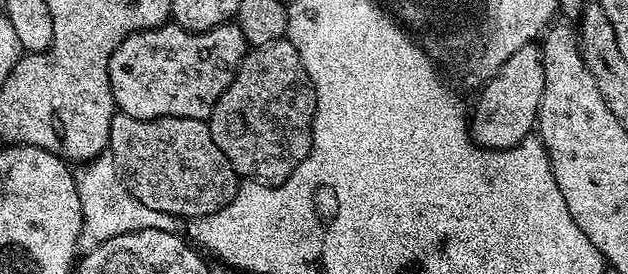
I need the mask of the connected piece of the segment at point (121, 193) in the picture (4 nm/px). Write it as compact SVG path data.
M107 151L84 166L82 173L76 174L77 190L79 191L79 207L83 211L81 234L77 244L78 254L84 255L95 251L97 245L102 245L115 235L127 235L144 229L158 229L168 233L177 233L179 221L163 211L151 211L151 207L143 207L135 195L127 191L121 181L121 174L113 165L113 156Z

